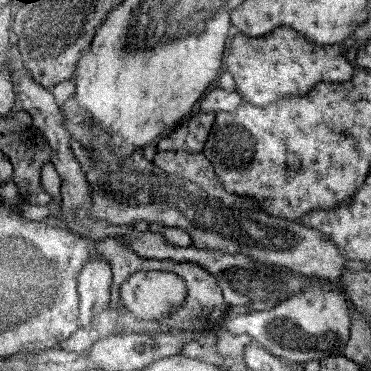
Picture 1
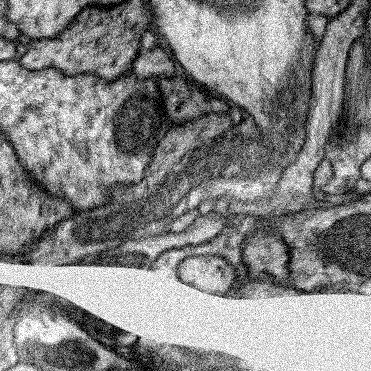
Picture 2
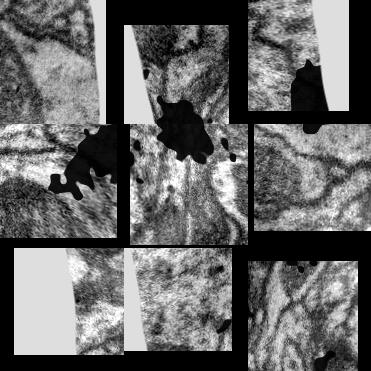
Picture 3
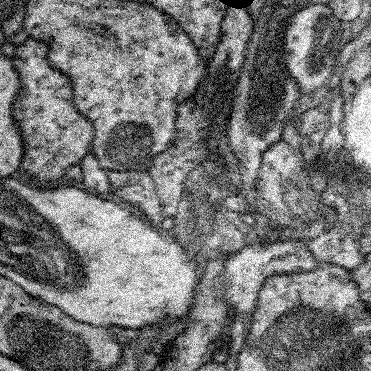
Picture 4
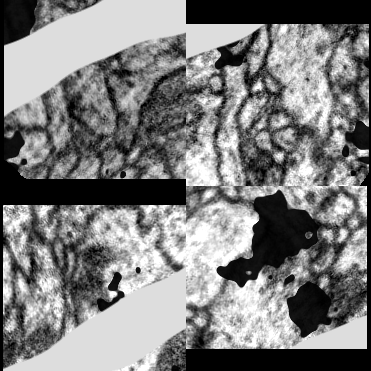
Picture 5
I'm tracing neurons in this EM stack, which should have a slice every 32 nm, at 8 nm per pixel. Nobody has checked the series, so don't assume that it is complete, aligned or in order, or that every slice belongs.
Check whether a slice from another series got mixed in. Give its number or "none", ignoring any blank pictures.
5

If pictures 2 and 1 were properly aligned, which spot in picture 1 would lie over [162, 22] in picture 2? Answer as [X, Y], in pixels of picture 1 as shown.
[212, 65]

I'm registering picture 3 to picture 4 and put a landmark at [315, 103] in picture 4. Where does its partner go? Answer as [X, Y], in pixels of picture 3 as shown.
[336, 276]

